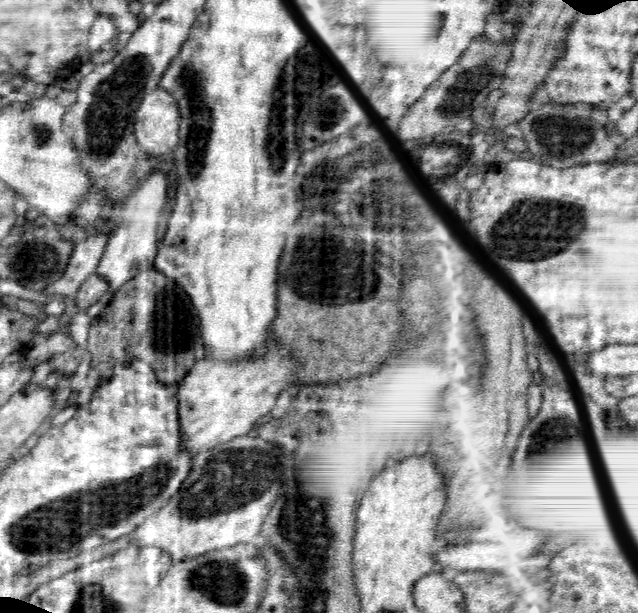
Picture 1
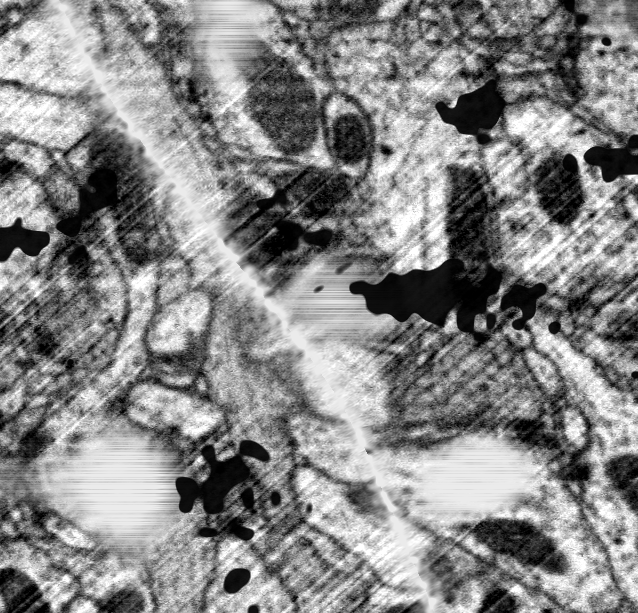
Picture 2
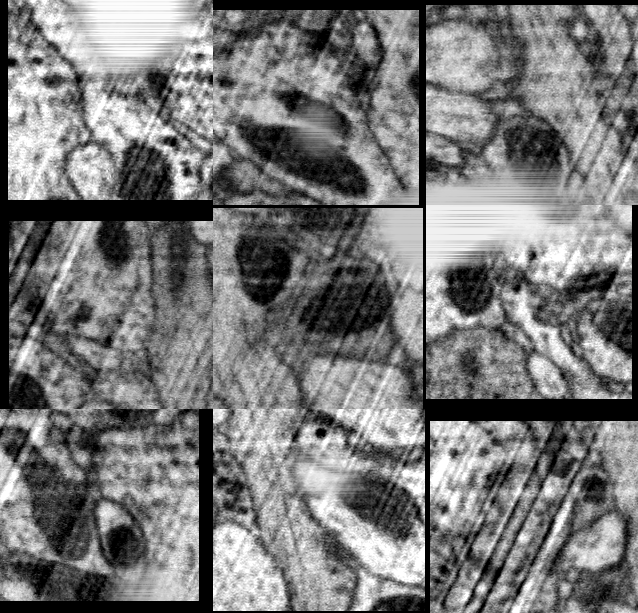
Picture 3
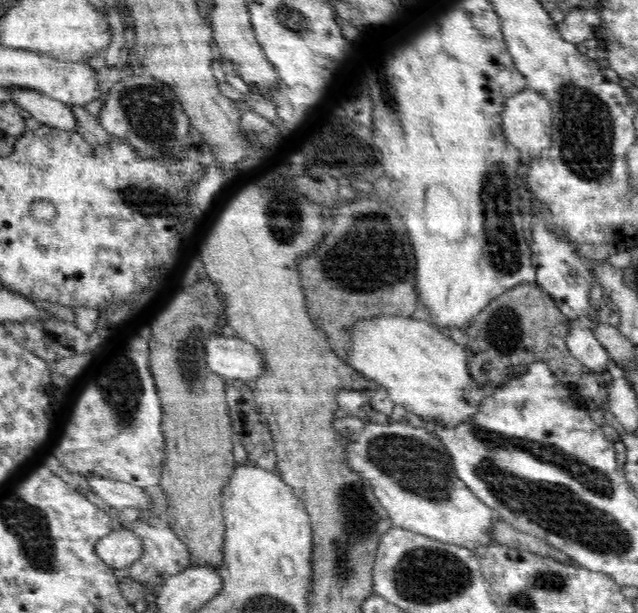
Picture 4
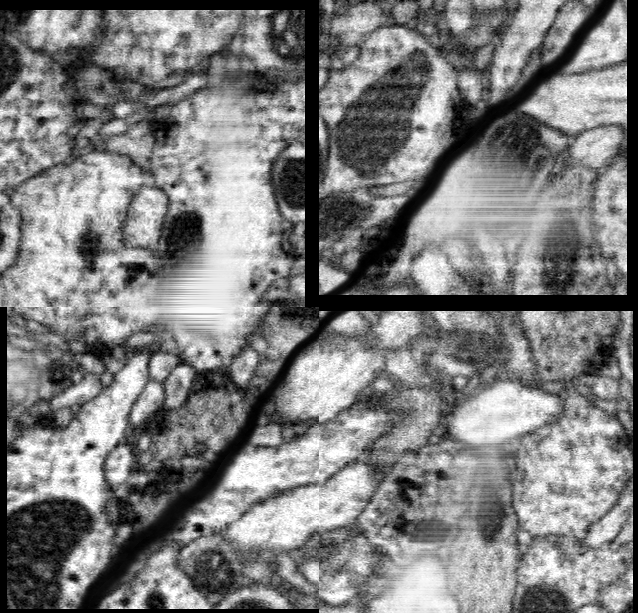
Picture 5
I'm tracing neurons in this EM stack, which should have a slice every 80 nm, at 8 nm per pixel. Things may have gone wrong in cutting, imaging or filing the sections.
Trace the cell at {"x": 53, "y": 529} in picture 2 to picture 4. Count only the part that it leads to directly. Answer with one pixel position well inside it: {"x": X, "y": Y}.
{"x": 119, "y": 495}

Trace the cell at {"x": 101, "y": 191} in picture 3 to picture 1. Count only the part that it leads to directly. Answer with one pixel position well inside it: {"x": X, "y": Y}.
{"x": 156, "y": 131}

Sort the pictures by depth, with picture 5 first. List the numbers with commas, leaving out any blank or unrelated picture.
5, 2, 3, 4, 1

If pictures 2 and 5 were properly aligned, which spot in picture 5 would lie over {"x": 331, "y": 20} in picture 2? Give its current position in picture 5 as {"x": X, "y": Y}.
{"x": 323, "y": 48}

